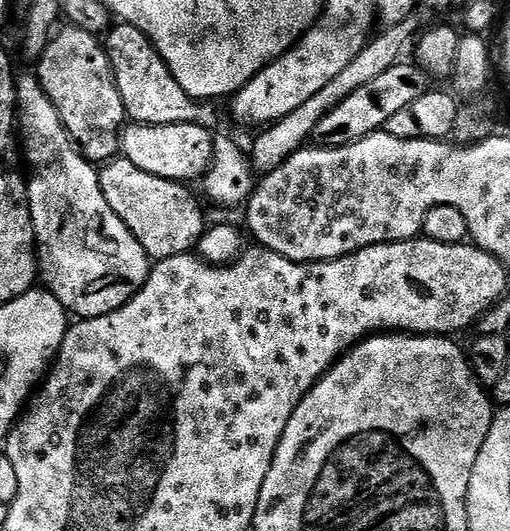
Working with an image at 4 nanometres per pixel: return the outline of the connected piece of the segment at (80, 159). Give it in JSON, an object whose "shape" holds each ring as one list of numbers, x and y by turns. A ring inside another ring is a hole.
{"shape":[[19,75,18,111,16,124,20,129,20,144,24,149,24,160,34,167,28,176,30,186,30,209,32,210,32,226,38,250,41,283,61,302,67,313,75,317,91,320,97,316,108,314,120,306,124,306,136,295,150,277,152,261,146,255,144,246,136,242,136,238,124,226,124,222,108,206,108,198,104,198,104,190,100,172,91,161,87,160,74,140,68,134,64,122,60,122,60,114,56,106,44,94,42,83,37,75]]}

